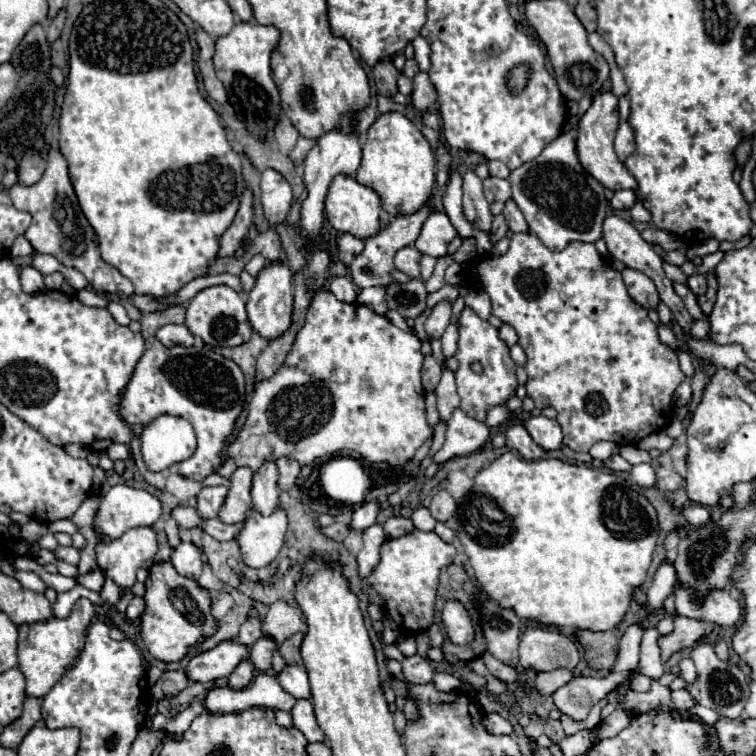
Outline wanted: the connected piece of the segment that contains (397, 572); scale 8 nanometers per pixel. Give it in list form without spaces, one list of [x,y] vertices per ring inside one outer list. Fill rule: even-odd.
[[[412,530],[400,538],[388,538],[382,544],[380,564],[366,582],[382,596],[386,612],[398,624],[398,628],[416,634],[432,624],[438,574],[442,566],[452,564],[454,558],[456,548],[452,544],[440,540],[434,532]]]

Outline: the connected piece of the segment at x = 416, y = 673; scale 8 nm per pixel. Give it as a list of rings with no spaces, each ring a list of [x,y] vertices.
[[[414,654],[410,658],[404,658],[402,662],[402,678],[408,684],[428,684],[434,678],[434,668],[430,660],[424,660],[422,656]]]

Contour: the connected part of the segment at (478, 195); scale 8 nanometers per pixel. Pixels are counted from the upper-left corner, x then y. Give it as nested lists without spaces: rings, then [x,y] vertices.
[[[468,170],[464,176],[464,214],[470,222],[474,222],[476,228],[488,232],[490,224],[492,224],[492,214],[488,210],[488,202],[482,194],[482,180]]]

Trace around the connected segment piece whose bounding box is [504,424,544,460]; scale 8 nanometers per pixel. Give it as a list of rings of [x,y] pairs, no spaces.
[[[512,424],[504,430],[506,436],[506,446],[512,450],[518,450],[520,456],[524,456],[526,460],[536,460],[544,456],[544,450],[540,446],[536,446],[530,438],[530,434],[526,432],[526,428],[522,424]]]

